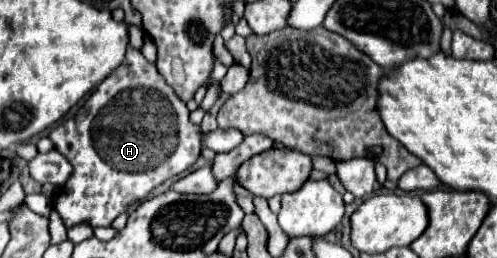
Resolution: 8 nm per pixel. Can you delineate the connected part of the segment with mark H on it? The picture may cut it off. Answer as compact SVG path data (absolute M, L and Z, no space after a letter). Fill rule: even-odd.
M128 48L120 68L88 96L76 116L54 126L48 138L74 166L70 180L60 192L56 190L54 196L54 208L66 226L74 226L82 220L90 222L90 226L110 226L120 212L126 212L130 204L146 198L158 184L192 168L202 152L202 128L190 122L190 110L160 76L158 68L134 48Z

